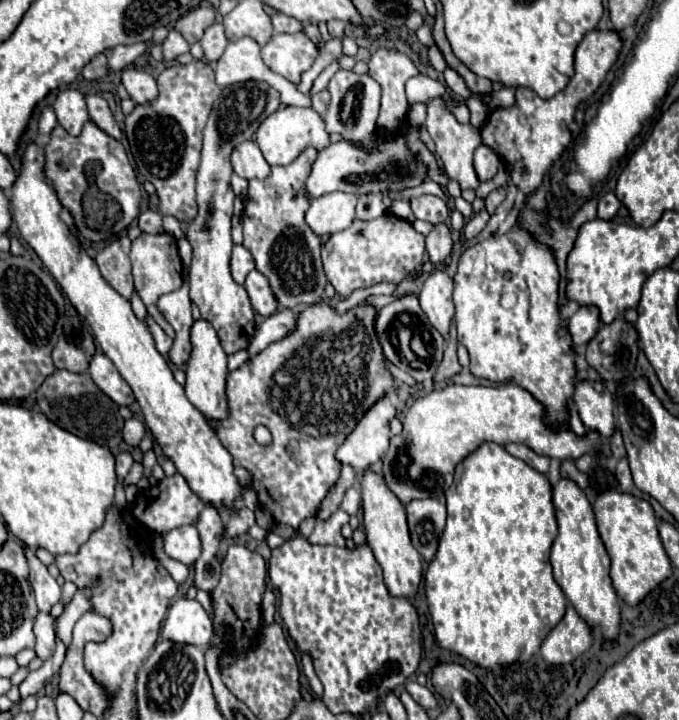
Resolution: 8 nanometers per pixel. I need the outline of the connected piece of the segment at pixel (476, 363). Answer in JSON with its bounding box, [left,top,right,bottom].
[454,227,574,425]

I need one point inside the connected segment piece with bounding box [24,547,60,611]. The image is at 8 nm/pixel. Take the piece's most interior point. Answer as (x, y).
(47, 591)

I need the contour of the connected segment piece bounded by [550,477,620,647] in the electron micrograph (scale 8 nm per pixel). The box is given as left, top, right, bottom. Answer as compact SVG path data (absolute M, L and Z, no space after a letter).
M562 477L556 485L552 485L552 505L556 511L558 537L552 545L550 563L554 567L554 579L578 611L578 615L594 629L602 631L604 645L610 647L620 627L620 609L618 597L614 593L608 569L610 557L606 547L598 535L592 507L584 495L584 491L572 481Z

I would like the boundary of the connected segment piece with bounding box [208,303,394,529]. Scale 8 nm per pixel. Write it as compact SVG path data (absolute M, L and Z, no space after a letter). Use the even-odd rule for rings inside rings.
M326 303L306 307L300 311L298 327L292 335L270 343L256 355L256 359L248 359L240 369L228 375L228 415L226 419L208 419L208 425L232 455L234 467L244 467L250 473L258 503L276 523L286 523L298 529L304 519L316 515L320 501L340 477L342 463L336 459L336 441L344 441L356 421L394 385L382 365L384 355L374 333L374 315L374 307L354 307L346 315L336 315ZM256 425L266 425L270 429L274 437L270 447L262 447L254 441L252 433Z

